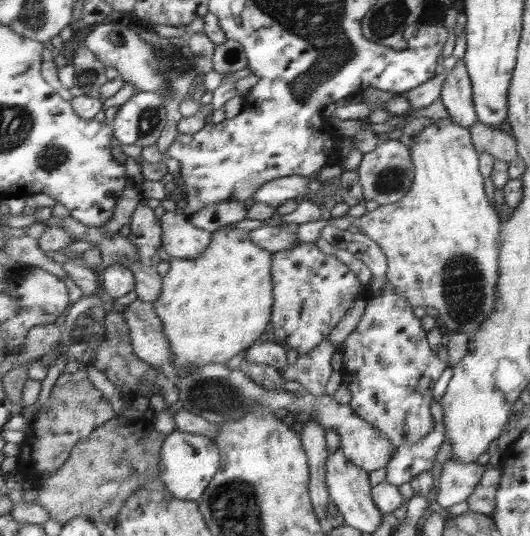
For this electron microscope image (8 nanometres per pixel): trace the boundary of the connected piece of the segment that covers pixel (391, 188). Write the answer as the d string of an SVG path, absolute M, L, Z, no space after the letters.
M394 139L379 143L372 151L363 154L357 172L365 201L376 201L382 206L399 202L409 193L415 179L411 148Z

